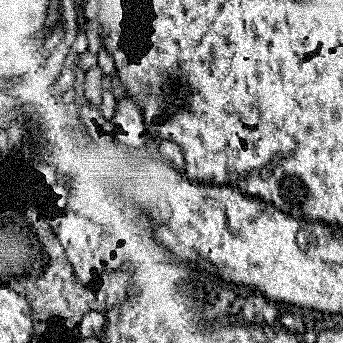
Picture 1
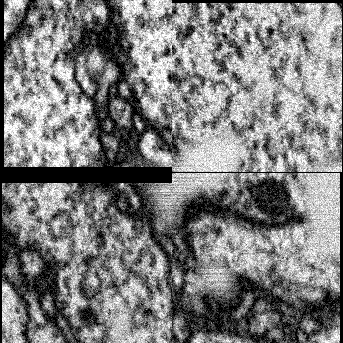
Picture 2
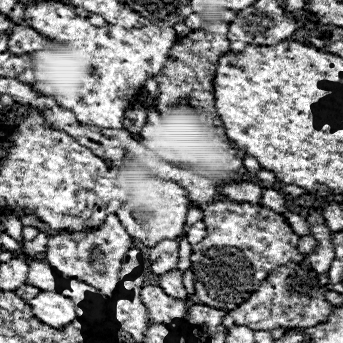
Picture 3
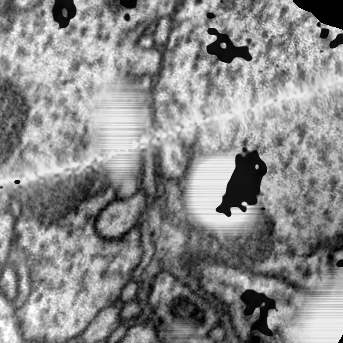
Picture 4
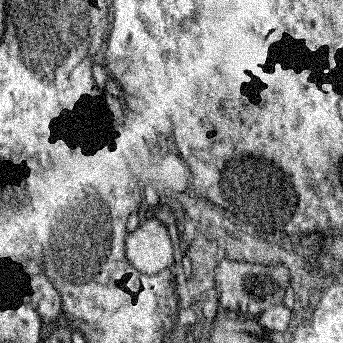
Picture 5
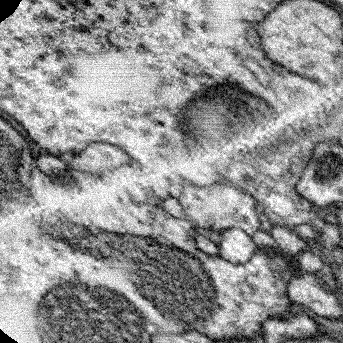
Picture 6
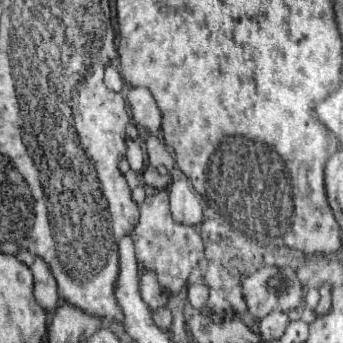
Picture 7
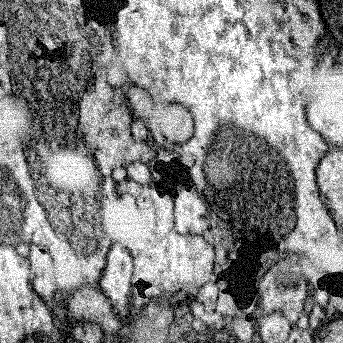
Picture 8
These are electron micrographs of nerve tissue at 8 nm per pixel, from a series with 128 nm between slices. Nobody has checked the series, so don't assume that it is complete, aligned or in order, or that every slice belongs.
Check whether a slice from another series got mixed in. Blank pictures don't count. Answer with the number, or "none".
3

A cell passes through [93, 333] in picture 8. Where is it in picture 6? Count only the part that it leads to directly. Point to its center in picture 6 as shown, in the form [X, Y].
[276, 330]

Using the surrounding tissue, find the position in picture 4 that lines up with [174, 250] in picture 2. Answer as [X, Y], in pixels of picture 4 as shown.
[152, 241]

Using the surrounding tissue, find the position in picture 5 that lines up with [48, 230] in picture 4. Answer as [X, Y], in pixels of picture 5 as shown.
[86, 282]

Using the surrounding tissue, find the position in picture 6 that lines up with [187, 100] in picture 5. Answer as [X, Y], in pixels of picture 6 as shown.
[122, 124]

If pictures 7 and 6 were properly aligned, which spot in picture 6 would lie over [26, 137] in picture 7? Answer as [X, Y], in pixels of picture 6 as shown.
[61, 259]

